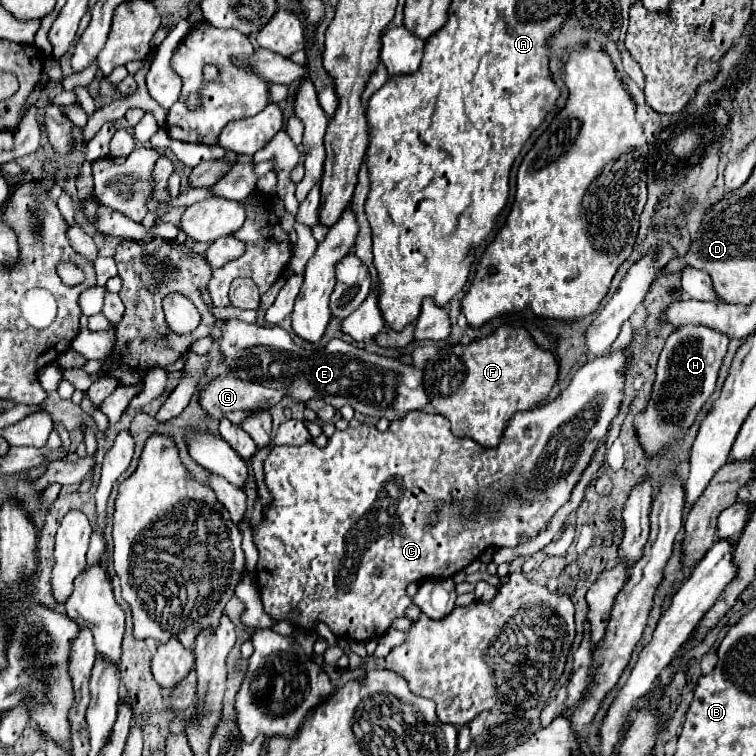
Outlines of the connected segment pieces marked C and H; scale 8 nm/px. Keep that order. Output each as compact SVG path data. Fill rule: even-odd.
M617 349L617 351L609 351L601 357L587 361L573 375L571 383L567 385L567 389L561 391L561 395L557 399L549 401L543 407L535 407L535 409L517 413L509 421L509 425L501 437L499 447L493 447L493 449L481 447L479 443L475 443L471 439L455 437L449 429L449 421L443 415L433 415L427 411L407 413L403 419L393 421L385 433L381 433L375 425L363 423L363 425L349 427L345 431L335 431L327 439L325 447L317 447L313 441L299 445L299 447L275 447L263 463L265 485L271 491L271 501L265 505L263 519L253 535L255 545L259 549L255 579L257 579L257 587L259 587L259 595L261 595L261 603L263 603L265 613L277 621L283 621L293 613L293 609L297 609L299 615L293 619L293 625L301 627L303 631L311 633L317 623L325 623L333 631L335 637L345 637L345 639L353 639L353 641L367 641L367 639L383 635L389 629L393 619L403 617L405 607L411 603L411 599L405 593L405 587L409 583L425 581L431 577L443 577L443 579L453 577L455 573L465 569L471 561L475 561L485 549L517 547L517 545L537 537L539 531L545 529L547 523L551 521L551 517L561 509L561 505L565 505L569 501L575 483L579 481L581 473L589 465L595 449L599 447L599 441L603 441L611 421L617 417L621 401L625 399L625 375L627 375L629 359L631 359L629 349ZM377 569L381 569L383 575L377 575Z
M681 325L669 335L659 357L657 379L647 411L635 417L637 439L651 457L655 457L663 449L663 445L675 443L677 439L685 437L699 409L715 391L717 373L727 353L727 343L729 337L725 337L725 333L707 329L705 325Z

